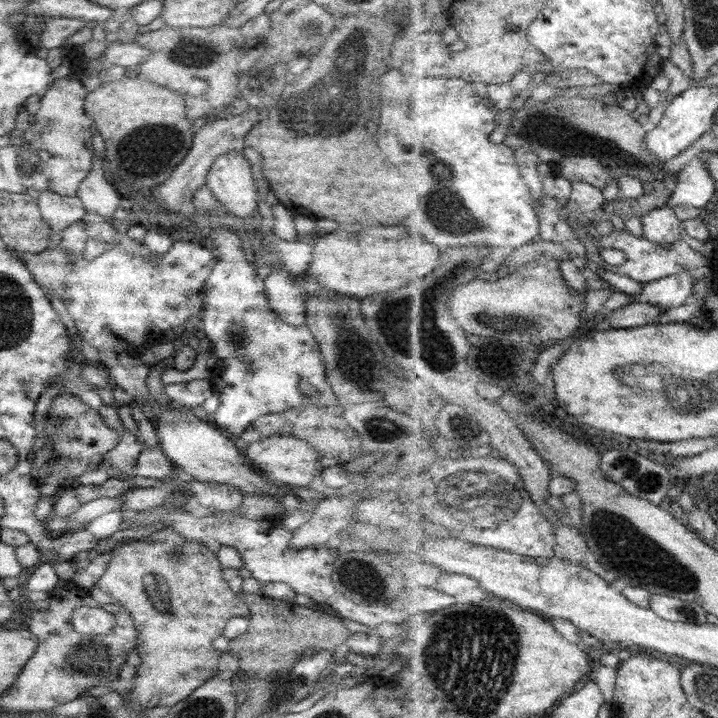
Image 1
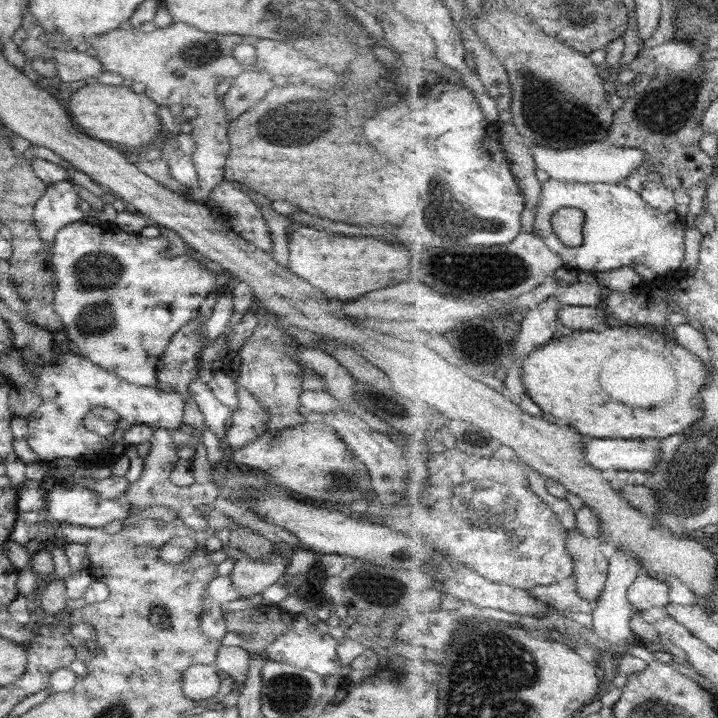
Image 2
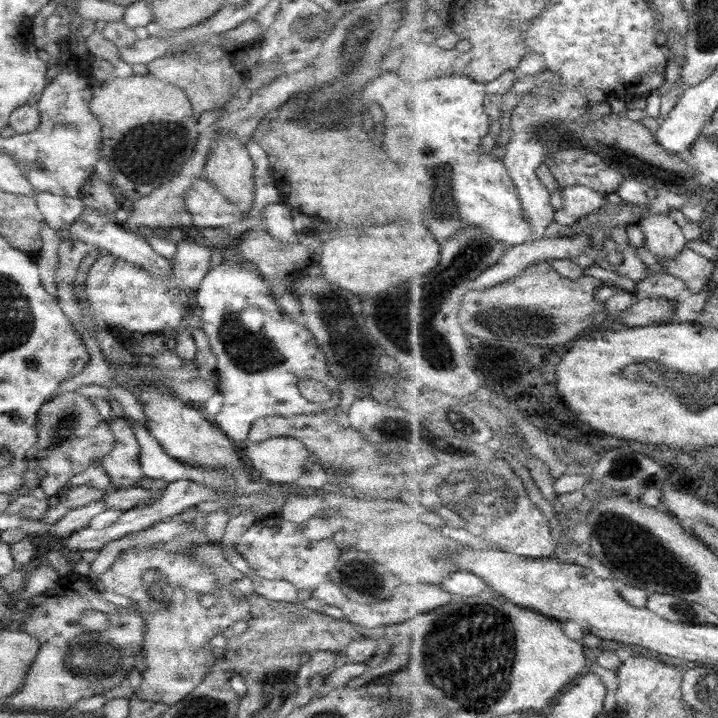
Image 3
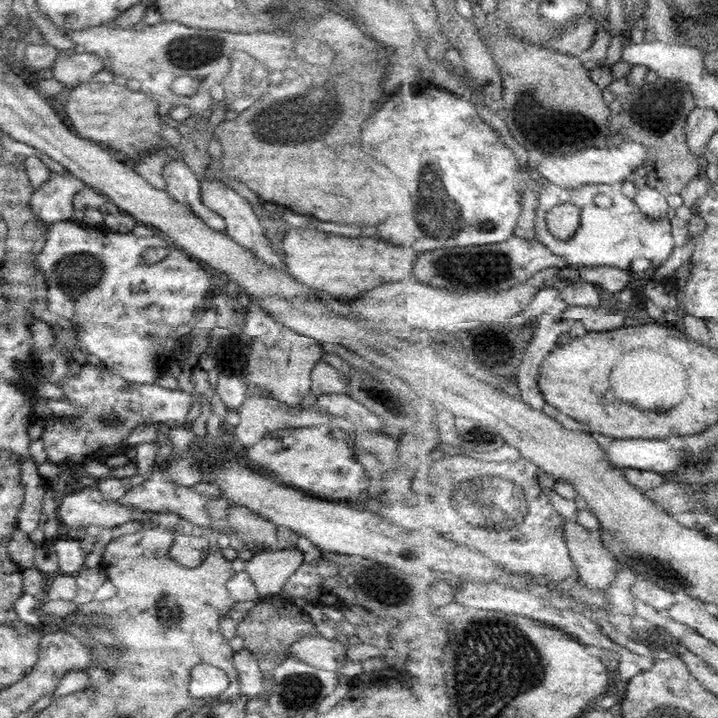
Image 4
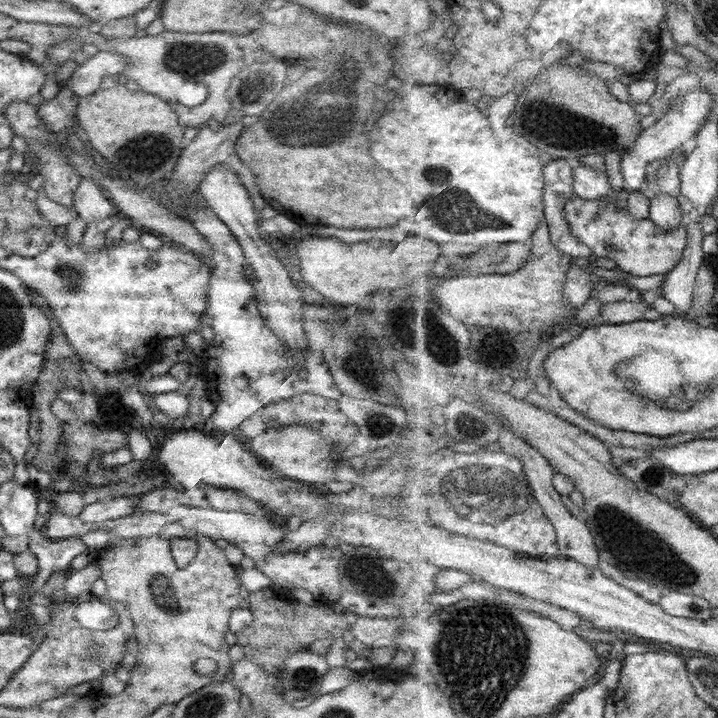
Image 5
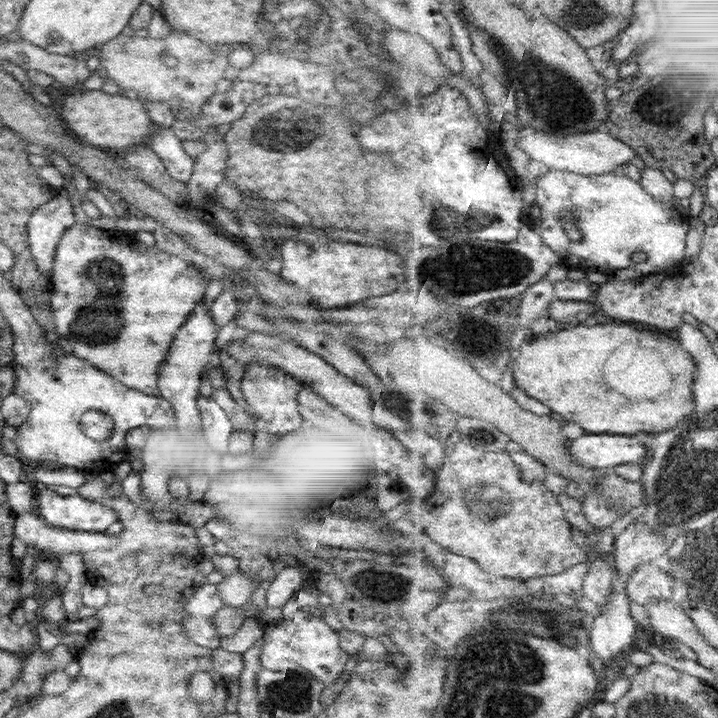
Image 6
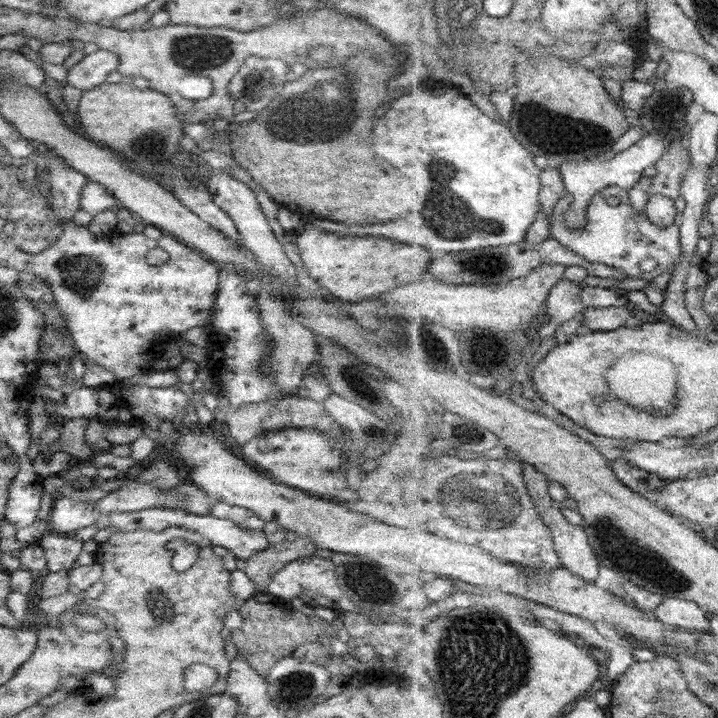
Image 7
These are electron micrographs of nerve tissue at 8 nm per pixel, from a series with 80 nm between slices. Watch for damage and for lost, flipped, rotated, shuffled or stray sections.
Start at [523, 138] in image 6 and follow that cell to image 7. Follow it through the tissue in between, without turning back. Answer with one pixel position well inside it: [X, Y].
[584, 180]

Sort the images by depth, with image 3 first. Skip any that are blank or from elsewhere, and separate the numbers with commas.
3, 1, 5, 7, 4, 2, 6

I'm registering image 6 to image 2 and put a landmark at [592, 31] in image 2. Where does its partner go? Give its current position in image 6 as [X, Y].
[594, 26]

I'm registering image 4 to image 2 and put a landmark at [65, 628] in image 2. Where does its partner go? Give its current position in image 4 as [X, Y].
[74, 628]

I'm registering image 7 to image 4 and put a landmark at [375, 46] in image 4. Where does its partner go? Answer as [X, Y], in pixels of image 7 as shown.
[384, 46]

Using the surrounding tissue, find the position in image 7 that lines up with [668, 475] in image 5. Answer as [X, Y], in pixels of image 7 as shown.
[663, 481]

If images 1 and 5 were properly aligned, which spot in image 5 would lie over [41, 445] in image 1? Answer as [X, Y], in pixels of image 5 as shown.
[36, 451]

